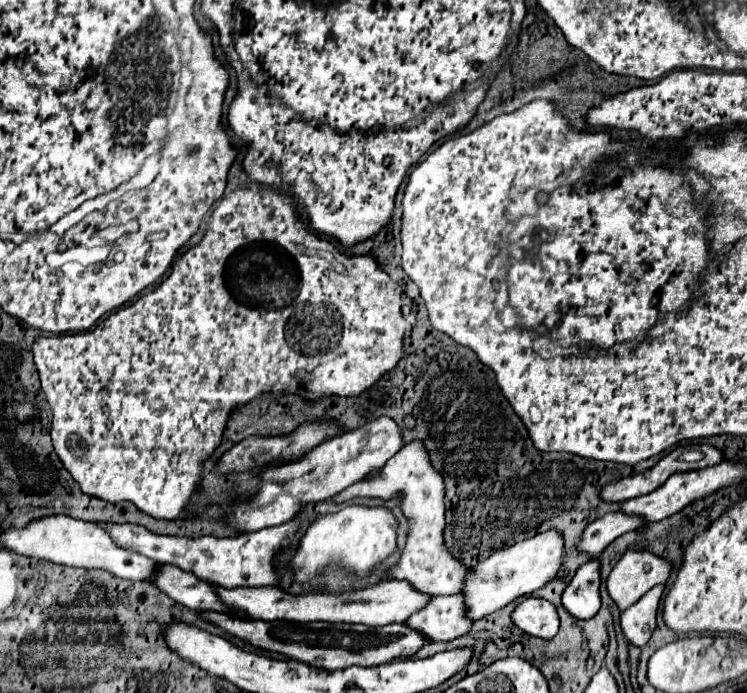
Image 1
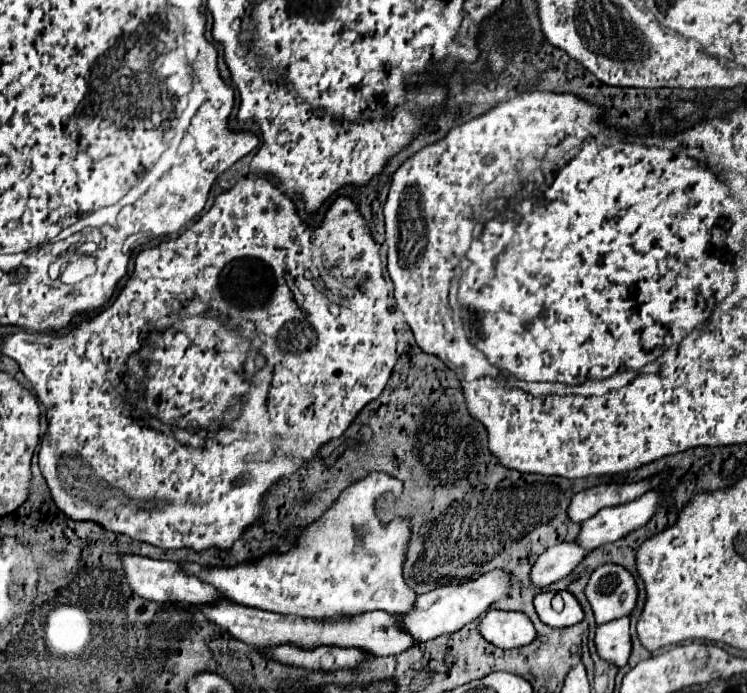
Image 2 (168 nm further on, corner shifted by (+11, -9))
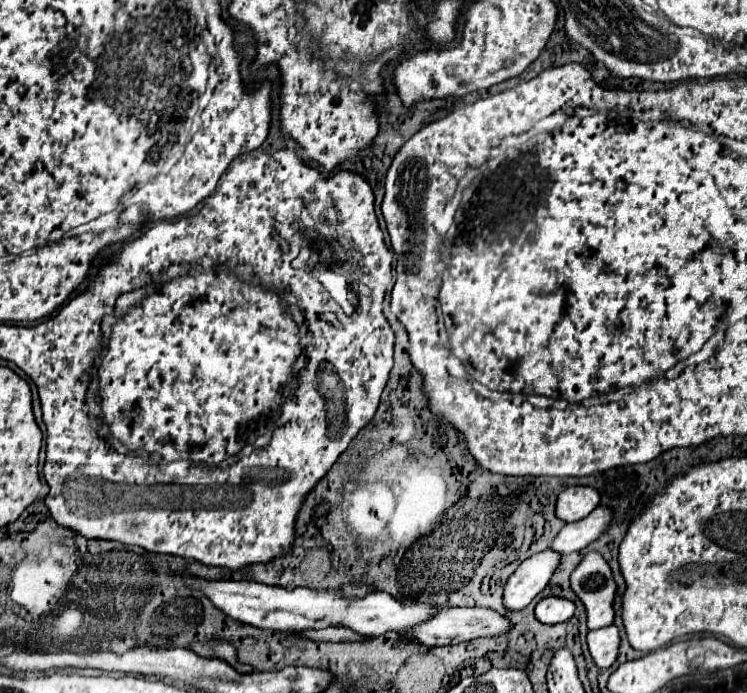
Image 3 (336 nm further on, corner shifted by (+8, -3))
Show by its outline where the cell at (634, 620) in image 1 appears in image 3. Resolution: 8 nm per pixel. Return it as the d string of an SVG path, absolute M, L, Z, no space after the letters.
M611 624L611 626L599 628L599 630L591 630L587 634L587 646L589 646L589 652L595 660L595 664L601 670L609 668L619 656L619 646L621 646L619 628L615 624Z

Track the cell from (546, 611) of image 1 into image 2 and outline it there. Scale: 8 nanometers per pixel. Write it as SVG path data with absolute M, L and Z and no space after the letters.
M492 608L482 616L478 632L484 636L484 640L498 648L526 646L536 638L536 630L526 614Z

